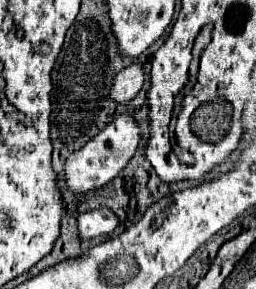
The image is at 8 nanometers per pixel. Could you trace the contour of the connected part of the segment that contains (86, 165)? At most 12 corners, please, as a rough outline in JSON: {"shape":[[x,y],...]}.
{"shape":[[117,117],[65,161],[67,189],[107,185],[135,155],[139,127]]}

